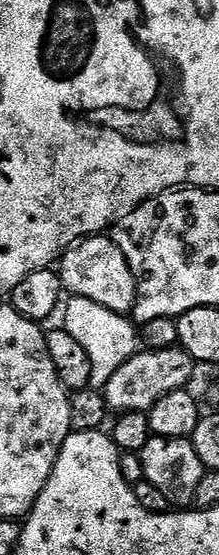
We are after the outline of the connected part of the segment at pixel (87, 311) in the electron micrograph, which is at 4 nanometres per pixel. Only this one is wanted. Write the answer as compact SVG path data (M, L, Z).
M71 297L62 308L62 326L89 353L89 361L93 361L91 387L102 389L106 387L109 377L132 359L140 350L141 335L136 324L127 315L119 315L113 309L105 309L105 305L97 305L97 301L89 301L85 297Z

